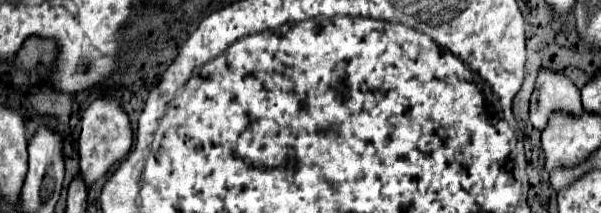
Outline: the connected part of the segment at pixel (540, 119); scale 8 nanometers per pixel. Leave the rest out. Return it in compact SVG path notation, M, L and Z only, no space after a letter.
M540 71L530 101L530 123L542 131L552 113L566 113L574 117L582 115L580 91L562 73Z

